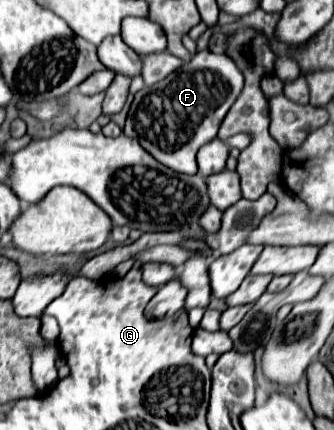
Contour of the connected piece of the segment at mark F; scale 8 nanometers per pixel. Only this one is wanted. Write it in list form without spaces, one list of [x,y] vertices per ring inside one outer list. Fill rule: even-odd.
[[[210,50],[196,52],[190,62],[166,76],[160,84],[144,88],[136,96],[134,120],[124,134],[134,138],[148,154],[152,154],[166,168],[180,174],[196,174],[196,152],[206,142],[214,140],[218,128],[244,88],[244,74],[228,56]]]

